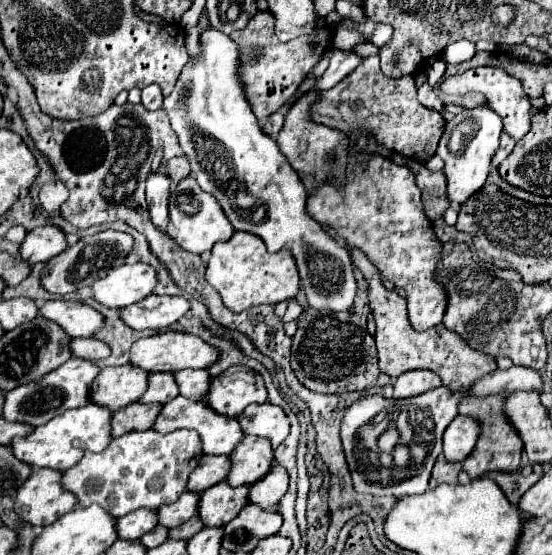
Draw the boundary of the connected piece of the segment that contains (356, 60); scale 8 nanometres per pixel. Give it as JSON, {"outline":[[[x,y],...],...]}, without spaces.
{"outline":[[[333,49],[329,53],[329,67],[327,71],[321,75],[321,79],[317,79],[315,89],[317,91],[325,91],[335,87],[341,79],[345,79],[357,65],[361,63],[361,57],[357,57],[351,51],[341,51],[341,49]]]}

